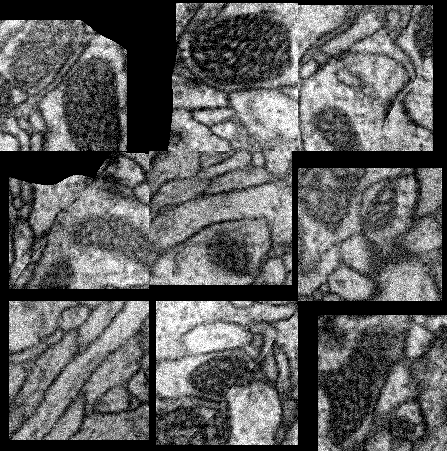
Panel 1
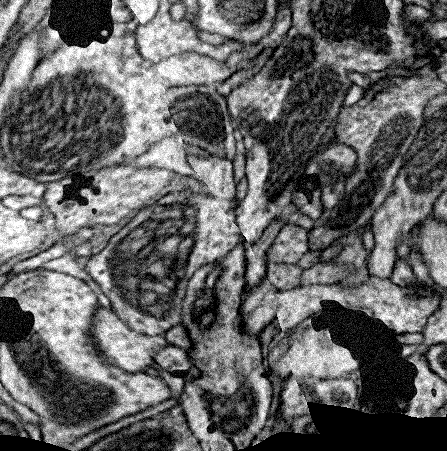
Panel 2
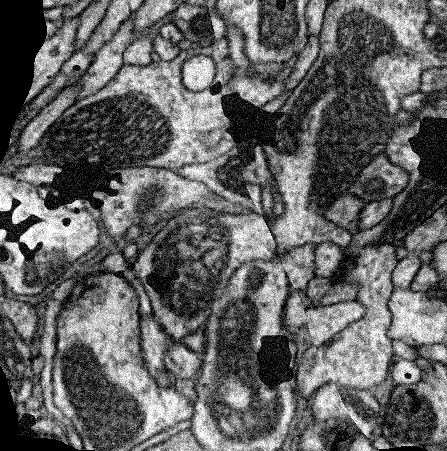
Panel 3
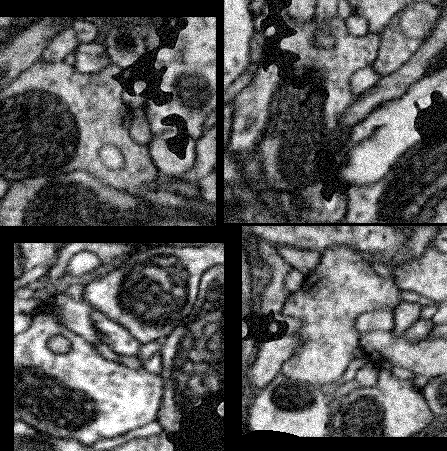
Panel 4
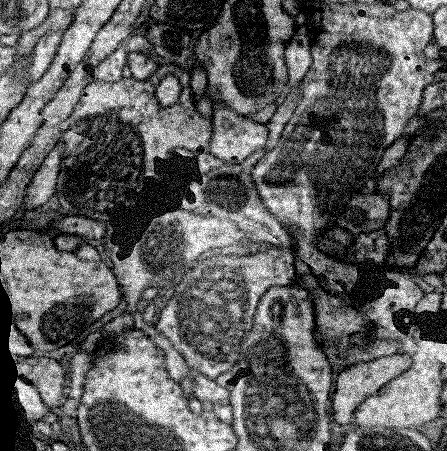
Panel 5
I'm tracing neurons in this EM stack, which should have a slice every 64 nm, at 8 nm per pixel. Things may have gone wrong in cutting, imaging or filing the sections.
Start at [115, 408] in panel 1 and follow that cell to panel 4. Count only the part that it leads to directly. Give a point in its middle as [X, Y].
[66, 42]

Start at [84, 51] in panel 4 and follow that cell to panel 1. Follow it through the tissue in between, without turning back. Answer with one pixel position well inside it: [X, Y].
[139, 387]

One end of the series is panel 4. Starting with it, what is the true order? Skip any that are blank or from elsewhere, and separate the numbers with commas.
4, 5, 3, 2, 1

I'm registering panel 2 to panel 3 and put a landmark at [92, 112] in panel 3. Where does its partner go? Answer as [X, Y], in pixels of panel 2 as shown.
[44, 97]

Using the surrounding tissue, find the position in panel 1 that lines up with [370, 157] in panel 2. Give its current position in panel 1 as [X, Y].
[435, 416]

